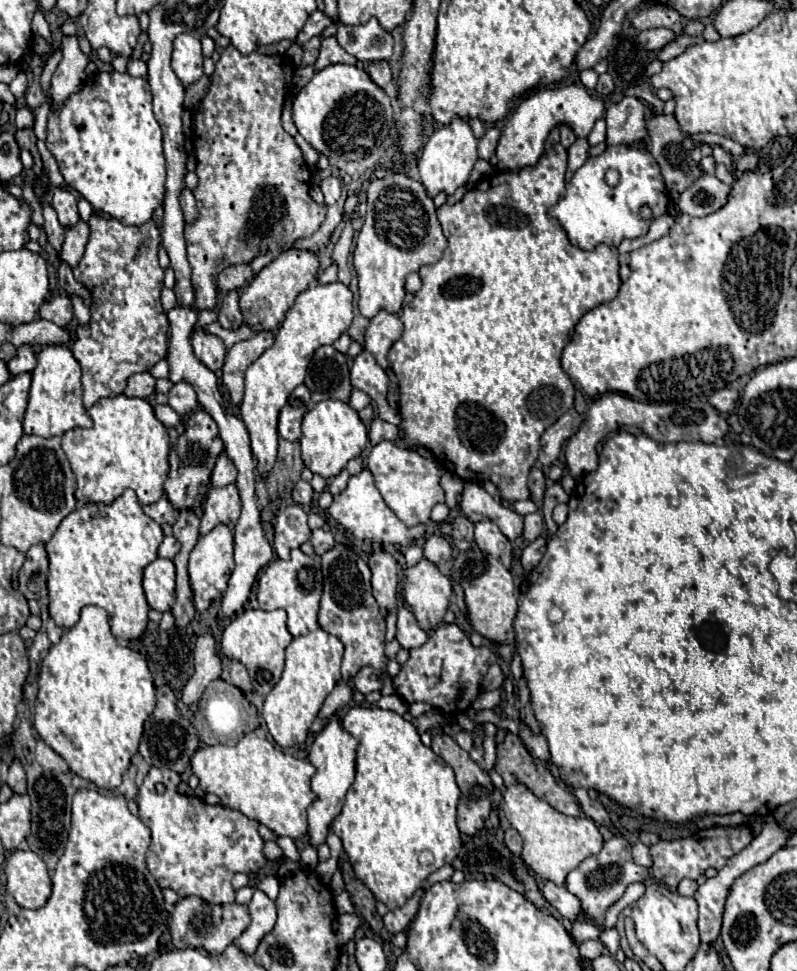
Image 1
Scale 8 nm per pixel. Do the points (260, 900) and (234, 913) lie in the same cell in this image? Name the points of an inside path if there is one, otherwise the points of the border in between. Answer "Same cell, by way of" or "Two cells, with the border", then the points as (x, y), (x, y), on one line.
Two cells, with the border (236, 943), (237, 939), (244, 933), (244, 930), (251, 924), (251, 916), (247, 906)

